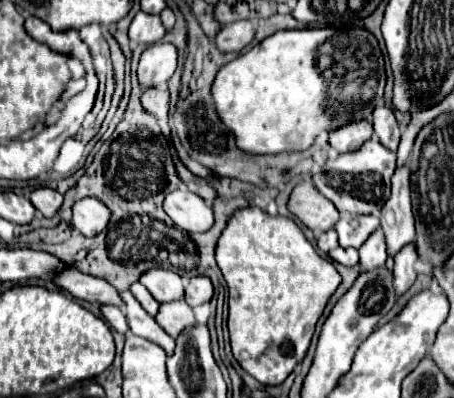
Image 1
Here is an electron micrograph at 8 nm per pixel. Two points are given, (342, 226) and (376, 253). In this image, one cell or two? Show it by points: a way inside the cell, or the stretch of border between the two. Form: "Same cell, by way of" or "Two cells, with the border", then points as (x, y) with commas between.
Two cells, with the border (358, 249), (361, 248), (361, 246), (367, 241), (367, 238), (369, 238), (369, 236), (375, 230), (378, 230), (380, 227)

